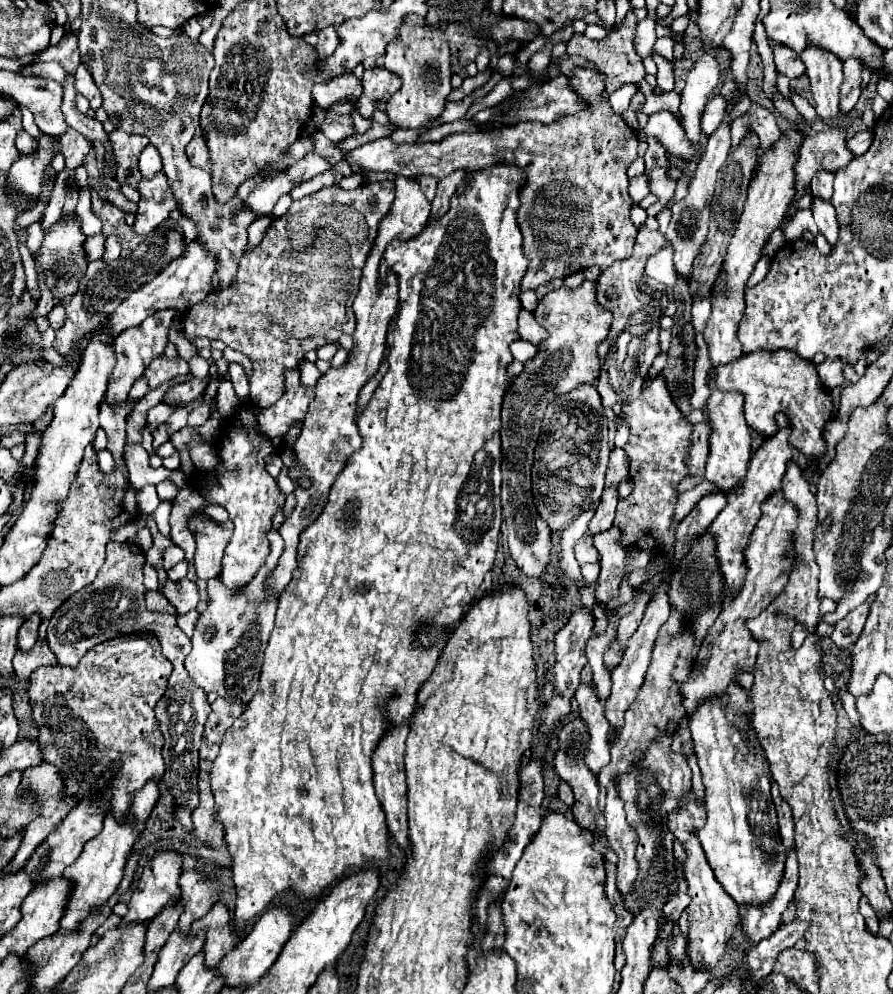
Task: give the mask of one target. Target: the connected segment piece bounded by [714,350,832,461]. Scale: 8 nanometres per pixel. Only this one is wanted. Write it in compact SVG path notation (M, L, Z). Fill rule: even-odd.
M758 350L742 354L742 358L718 366L718 370L714 370L714 384L718 386L718 390L738 392L744 396L746 422L764 436L776 434L774 416L778 412L786 412L792 424L790 444L802 450L810 460L820 459L825 450L822 430L826 420L830 420L832 416L832 398L828 396L828 392L824 392L822 382L816 374L816 366L812 362L798 358L798 354L790 350L776 350L774 354L770 354L770 350Z

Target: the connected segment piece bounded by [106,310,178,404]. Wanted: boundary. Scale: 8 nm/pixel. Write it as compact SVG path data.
M156 310L150 318L146 318L142 324L132 326L130 330L124 330L116 340L114 340L114 350L116 350L116 368L108 380L108 392L106 400L110 404L124 404L128 398L128 390L134 384L136 378L140 378L146 370L146 366L164 354L164 348L168 344L168 328L172 324L172 318L178 314L178 310Z

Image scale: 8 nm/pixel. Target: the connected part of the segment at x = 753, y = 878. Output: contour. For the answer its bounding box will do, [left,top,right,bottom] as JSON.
[690,686,786,906]

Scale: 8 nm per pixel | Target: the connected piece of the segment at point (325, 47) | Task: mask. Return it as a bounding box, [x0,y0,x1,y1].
[318,28,338,58]

